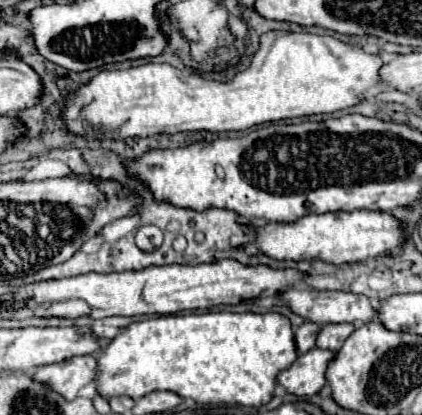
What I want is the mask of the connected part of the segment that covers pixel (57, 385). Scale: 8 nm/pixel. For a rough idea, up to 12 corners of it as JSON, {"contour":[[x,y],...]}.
{"contour":[[93,355],[43,365],[33,379],[75,399],[97,379]]}

